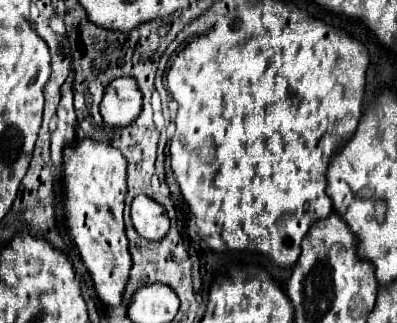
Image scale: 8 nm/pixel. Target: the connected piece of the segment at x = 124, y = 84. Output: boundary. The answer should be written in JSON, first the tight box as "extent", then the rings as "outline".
{"extent":[100,79,142,127],"outline":[[[114,79],[100,103],[100,115],[108,127],[126,127],[142,111],[142,93],[134,79]]]}

